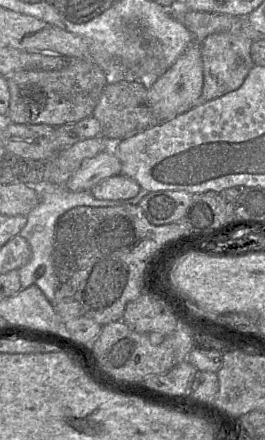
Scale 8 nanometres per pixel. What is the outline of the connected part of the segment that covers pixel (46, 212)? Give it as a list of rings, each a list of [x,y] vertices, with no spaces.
[[[42,182],[40,185],[34,187],[36,187],[38,191],[39,203],[30,213],[27,214],[27,223],[19,233],[27,240],[31,248],[30,260],[18,269],[20,285],[21,289],[36,285],[43,292],[48,301],[54,306],[55,292],[60,285],[54,268],[54,263],[52,263],[54,227],[57,219],[68,210],[77,206],[117,207],[122,205],[138,205],[139,201],[137,201],[137,195],[126,200],[99,200],[94,197],[91,191],[73,192],[68,190],[65,186],[55,185],[48,182]]]

